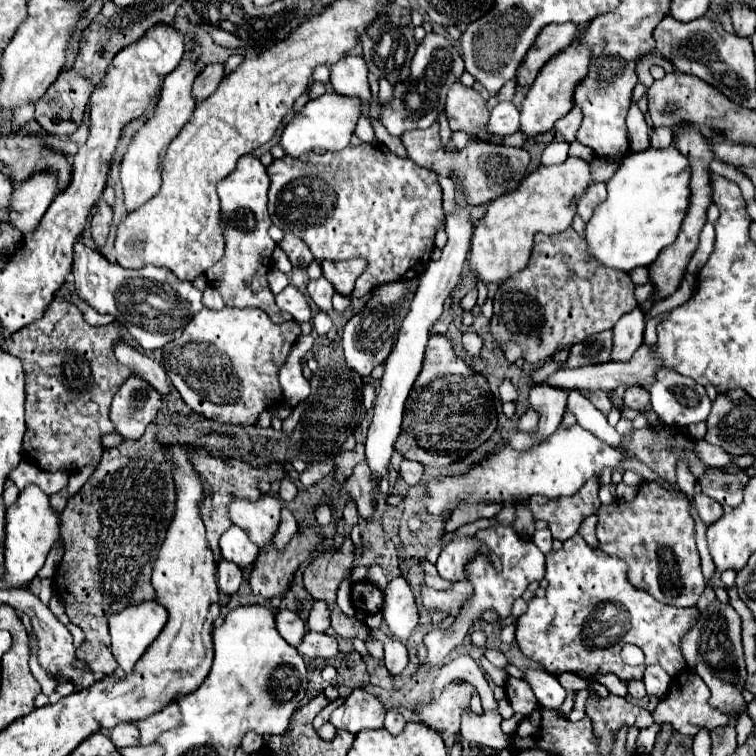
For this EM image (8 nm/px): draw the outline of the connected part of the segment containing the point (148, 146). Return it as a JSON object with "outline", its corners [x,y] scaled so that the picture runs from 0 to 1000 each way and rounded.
{"outline":[[[253,60],[245,67],[242,81],[234,86],[234,91],[229,91],[216,110],[213,118],[213,128],[210,136],[205,142],[202,155],[181,173],[181,179],[176,181],[163,216],[160,216],[160,242],[163,242],[163,253],[165,253],[165,271],[168,279],[179,279],[181,271],[194,269],[213,247],[213,213],[216,205],[224,194],[224,189],[229,187],[229,181],[239,173],[239,168],[250,160],[261,134],[255,128],[255,107],[261,104],[263,94],[261,94],[261,81],[255,81],[255,65]]]}

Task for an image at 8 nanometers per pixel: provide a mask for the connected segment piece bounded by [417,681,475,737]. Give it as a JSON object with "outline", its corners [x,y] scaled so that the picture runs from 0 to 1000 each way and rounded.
{"outline":[[[615,901],[610,906],[599,906],[599,903],[591,906],[591,911],[578,925],[570,922],[565,933],[554,935],[552,940],[554,954],[581,967],[583,972],[602,975],[607,970],[610,938],[620,933],[626,914],[628,909]]]}

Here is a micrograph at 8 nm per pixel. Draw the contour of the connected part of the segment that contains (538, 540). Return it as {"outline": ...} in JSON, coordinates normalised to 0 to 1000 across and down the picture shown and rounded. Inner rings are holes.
{"outline":[[[716,700],[705,708],[705,718],[724,734],[729,729],[729,718],[731,718],[731,710],[729,710],[729,702],[726,700]]]}

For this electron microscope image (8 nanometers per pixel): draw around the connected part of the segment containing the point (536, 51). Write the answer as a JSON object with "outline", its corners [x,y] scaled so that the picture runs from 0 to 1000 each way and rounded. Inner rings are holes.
{"outline":[[[745,30],[745,33],[721,33],[716,38],[713,49],[692,75],[687,91],[684,91],[684,110],[687,112],[702,112],[713,97],[713,91],[739,67],[745,67],[750,60],[755,60],[763,52],[763,33]]]}

